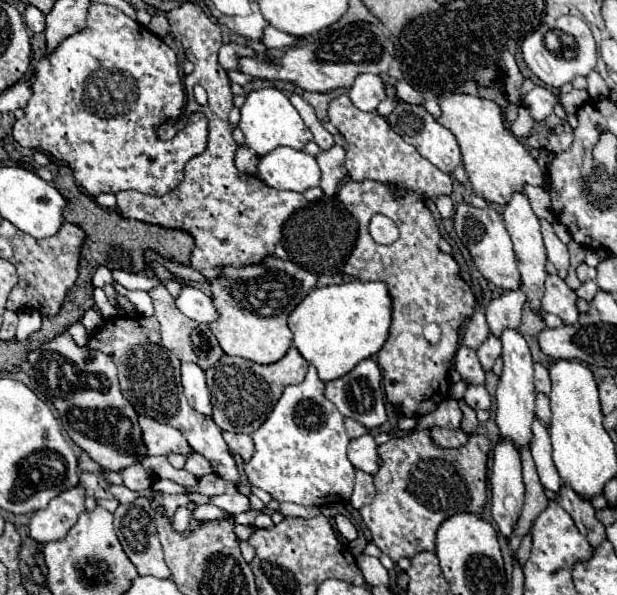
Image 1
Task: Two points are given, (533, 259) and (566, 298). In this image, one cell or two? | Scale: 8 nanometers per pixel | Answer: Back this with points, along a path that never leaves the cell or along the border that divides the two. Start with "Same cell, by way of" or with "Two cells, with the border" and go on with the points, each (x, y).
Two cells, with the border (549, 274), (545, 280), (545, 290), (543, 290), (541, 302), (542, 309), (546, 313), (558, 315), (565, 324)

